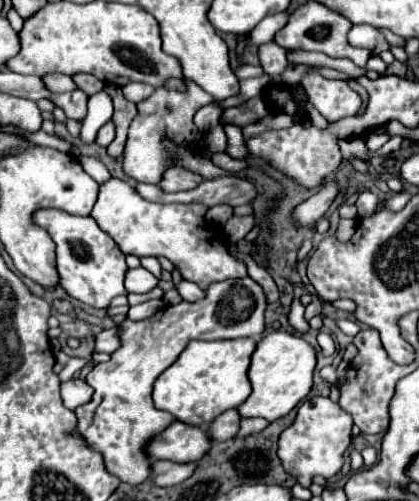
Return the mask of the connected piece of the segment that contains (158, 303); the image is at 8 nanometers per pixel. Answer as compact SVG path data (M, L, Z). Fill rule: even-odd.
M148 300L148 302L144 302L144 304L130 306L128 318L132 318L132 320L142 320L142 318L148 318L148 316L152 316L154 312L158 312L162 306L164 306L164 302L162 302L162 300Z

